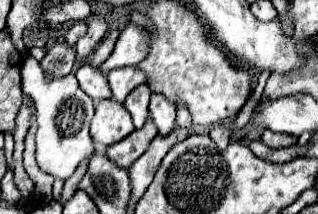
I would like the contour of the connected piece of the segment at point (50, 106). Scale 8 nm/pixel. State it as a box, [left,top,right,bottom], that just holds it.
[21,57,94,181]

